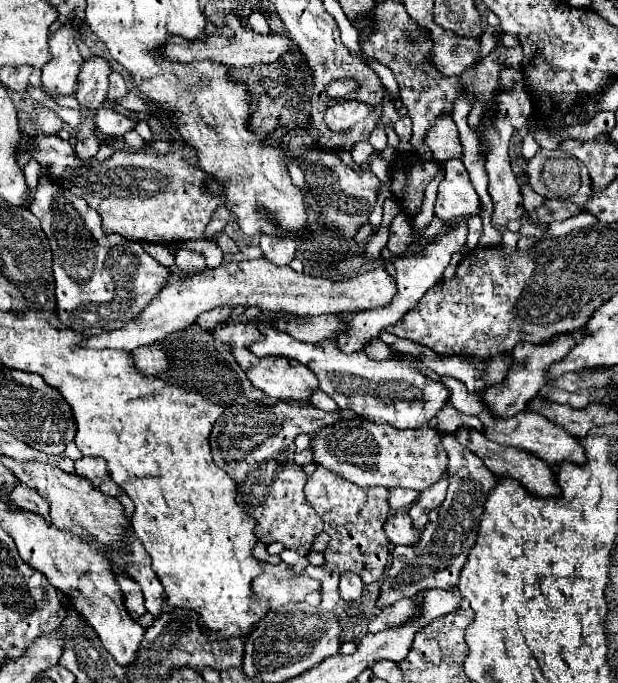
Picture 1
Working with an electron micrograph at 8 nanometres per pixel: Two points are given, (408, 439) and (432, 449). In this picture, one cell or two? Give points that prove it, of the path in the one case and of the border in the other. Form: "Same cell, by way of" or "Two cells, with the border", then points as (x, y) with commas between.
Same cell, by way of (420, 448)

